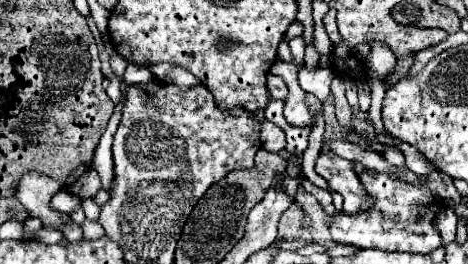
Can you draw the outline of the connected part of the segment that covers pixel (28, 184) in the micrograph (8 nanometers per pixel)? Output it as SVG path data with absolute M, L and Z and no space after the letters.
M35 172L25 174L17 188L21 204L27 208L27 212L33 218L39 218L43 222L43 228L49 230L61 230L63 226L71 224L71 216L53 210L49 204L57 190L61 190L61 186L55 180L49 180L47 176L43 178L41 174Z

